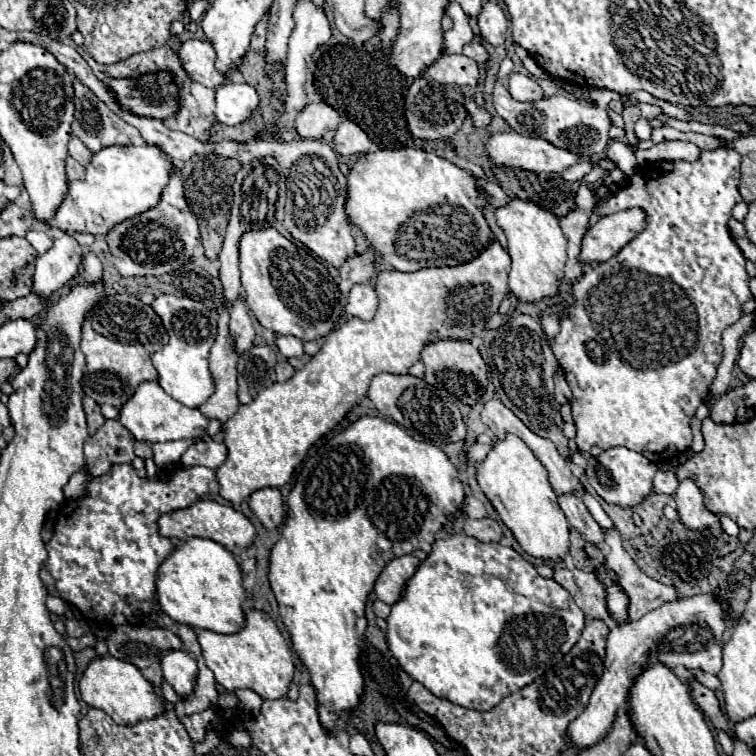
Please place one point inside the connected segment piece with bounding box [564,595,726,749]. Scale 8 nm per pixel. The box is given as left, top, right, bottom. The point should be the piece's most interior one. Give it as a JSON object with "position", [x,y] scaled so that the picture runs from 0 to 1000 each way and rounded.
{"position":[910,836]}

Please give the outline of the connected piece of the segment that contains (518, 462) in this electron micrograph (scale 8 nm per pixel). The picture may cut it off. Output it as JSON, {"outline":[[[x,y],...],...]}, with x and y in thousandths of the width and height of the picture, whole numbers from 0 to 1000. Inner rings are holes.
{"outline":[[[672,575],[667,583],[659,583],[646,604],[632,615],[632,639],[653,673],[659,676],[667,694],[680,705],[688,724],[709,737],[741,745],[754,729],[754,694],[735,665],[735,652],[725,636],[725,623],[701,597],[701,591]]]}

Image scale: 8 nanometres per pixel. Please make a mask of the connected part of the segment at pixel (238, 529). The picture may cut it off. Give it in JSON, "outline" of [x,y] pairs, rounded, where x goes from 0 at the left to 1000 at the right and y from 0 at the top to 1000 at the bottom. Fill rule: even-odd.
{"outline":[[[267,660],[267,663],[259,663],[254,671],[214,681],[209,689],[209,697],[212,697],[212,705],[225,713],[238,713],[238,716],[251,713],[251,710],[280,713],[280,716],[296,721],[310,734],[320,734],[339,713],[339,700],[323,679],[317,679],[302,668],[278,663],[278,660]]]}

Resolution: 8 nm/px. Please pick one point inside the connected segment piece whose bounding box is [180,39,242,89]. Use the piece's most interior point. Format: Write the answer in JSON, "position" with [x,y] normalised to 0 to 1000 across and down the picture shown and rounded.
{"position":[263,74]}

